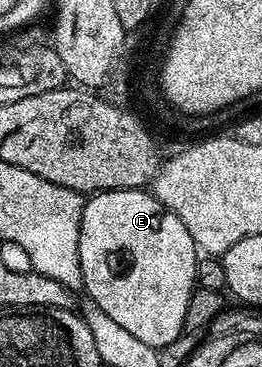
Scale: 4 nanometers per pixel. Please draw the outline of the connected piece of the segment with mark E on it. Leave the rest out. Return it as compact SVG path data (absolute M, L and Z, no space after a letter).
M142 188L104 189L102 193L96 193L86 198L83 206L83 218L81 219L81 231L79 232L79 267L83 276L82 292L85 291L91 296L88 297L90 304L101 307L101 311L105 311L105 315L109 315L109 319L114 319L119 326L125 327L125 331L129 331L137 339L141 339L141 343L149 343L149 347L160 350L183 334L185 331L183 321L188 320L187 308L191 302L191 295L197 288L196 264L197 248L193 237L186 230L185 224L178 218L177 214L167 210L150 192L144 191Z

